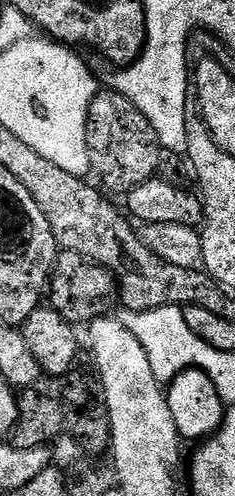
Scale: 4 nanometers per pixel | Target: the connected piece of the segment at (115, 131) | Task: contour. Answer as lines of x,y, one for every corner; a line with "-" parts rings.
100,90
90,102
86,146
92,163
91,175
100,179
99,187
105,193
133,192
160,171
161,146
154,126
150,126
146,114
120,92

